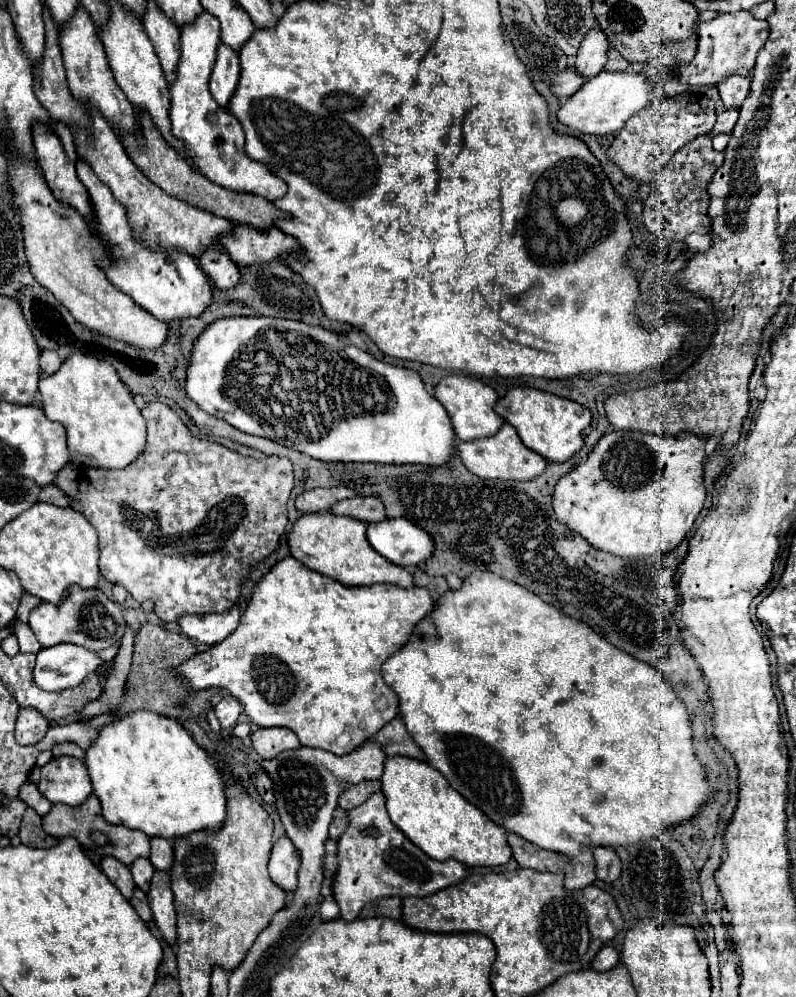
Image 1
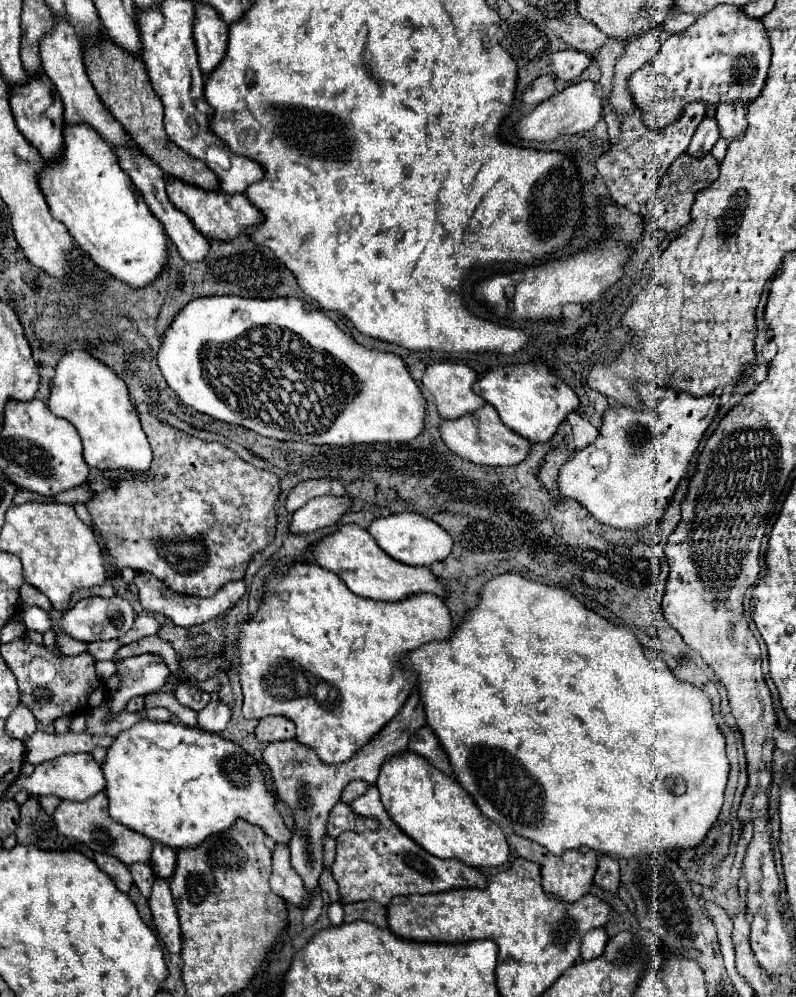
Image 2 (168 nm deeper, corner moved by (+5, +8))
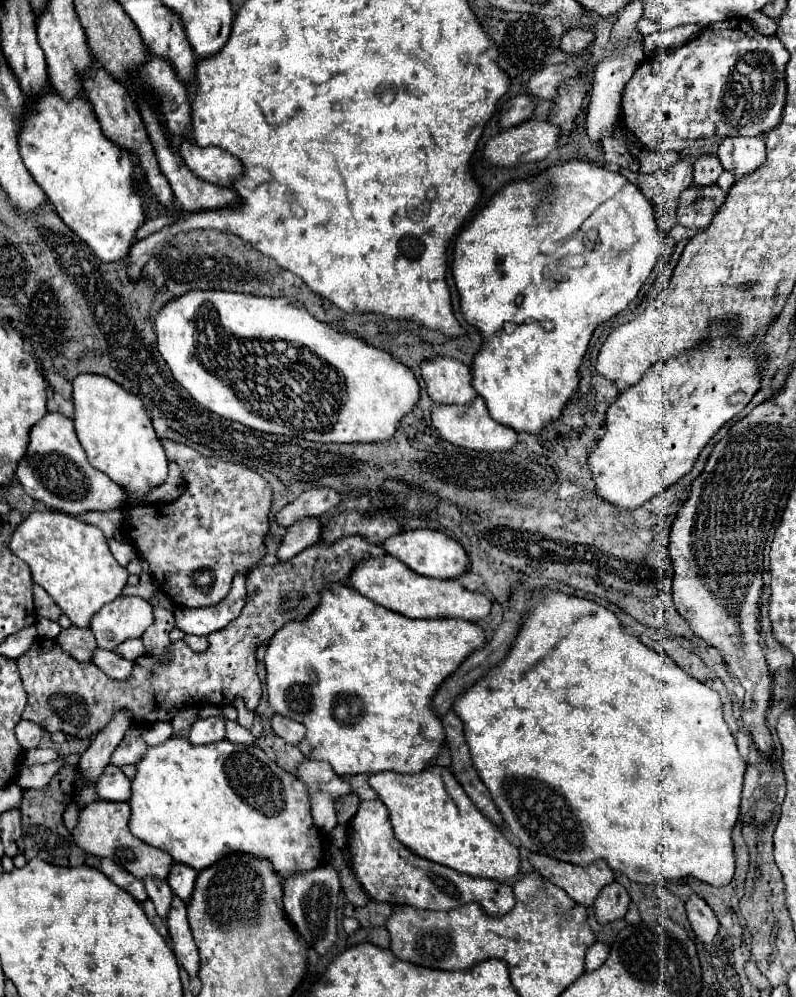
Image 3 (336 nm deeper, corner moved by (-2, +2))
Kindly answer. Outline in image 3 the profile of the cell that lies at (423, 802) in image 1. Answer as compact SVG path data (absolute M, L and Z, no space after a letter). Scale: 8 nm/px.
M431 766L431 768L423 770L421 774L377 772L377 774L369 776L367 782L377 792L379 800L387 806L397 840L405 848L413 850L415 856L421 856L421 858L437 862L437 864L445 864L445 866L457 870L459 874L467 874L473 878L489 878L489 880L505 882L519 874L517 846L513 846L505 838L505 834L497 826L493 826L493 822L489 822L489 818L485 818L481 814L481 810L477 810L477 806L465 794L465 790L461 788L461 784L457 782L457 778L453 776L453 772L449 768Z

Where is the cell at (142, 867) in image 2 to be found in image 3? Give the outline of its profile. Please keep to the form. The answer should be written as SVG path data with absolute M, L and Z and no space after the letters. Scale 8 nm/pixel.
M147 876L143 880L145 884L145 890L149 894L149 898L153 900L155 908L157 908L157 914L161 918L167 918L169 914L169 908L171 908L171 900L173 900L173 890L169 888L169 884L161 878L153 878L153 876Z

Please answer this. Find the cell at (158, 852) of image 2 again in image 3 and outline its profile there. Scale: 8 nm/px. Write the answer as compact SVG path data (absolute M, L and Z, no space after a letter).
M173 864L173 870L167 878L171 890L183 900L183 902L189 902L191 900L191 894L193 894L193 888L195 888L195 878L197 878L197 872L185 864Z

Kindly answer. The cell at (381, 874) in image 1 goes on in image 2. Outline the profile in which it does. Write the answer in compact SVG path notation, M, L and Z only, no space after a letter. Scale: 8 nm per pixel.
M370 786L366 794L356 798L352 804L356 814L374 816L380 820L378 832L342 832L336 838L336 860L332 864L332 876L338 884L342 904L352 904L358 900L374 900L378 904L390 904L398 894L430 894L444 892L452 888L484 888L486 878L478 868L466 866L464 862L452 858L442 860L426 850L422 850L408 834L404 834L380 802L380 792L376 786Z

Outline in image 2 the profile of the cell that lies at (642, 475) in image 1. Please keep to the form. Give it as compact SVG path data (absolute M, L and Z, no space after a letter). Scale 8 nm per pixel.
M638 384L646 410L608 408L598 438L578 450L558 474L562 498L576 500L594 520L616 530L638 530L664 518L690 460L718 412L714 396L694 398L654 384Z

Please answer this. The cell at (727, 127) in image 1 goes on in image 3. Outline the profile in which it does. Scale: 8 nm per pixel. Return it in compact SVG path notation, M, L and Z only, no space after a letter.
M701 156L693 164L693 184L695 186L711 186L717 182L721 172L723 170L721 170L721 162L717 162L717 156L713 156L713 158Z

